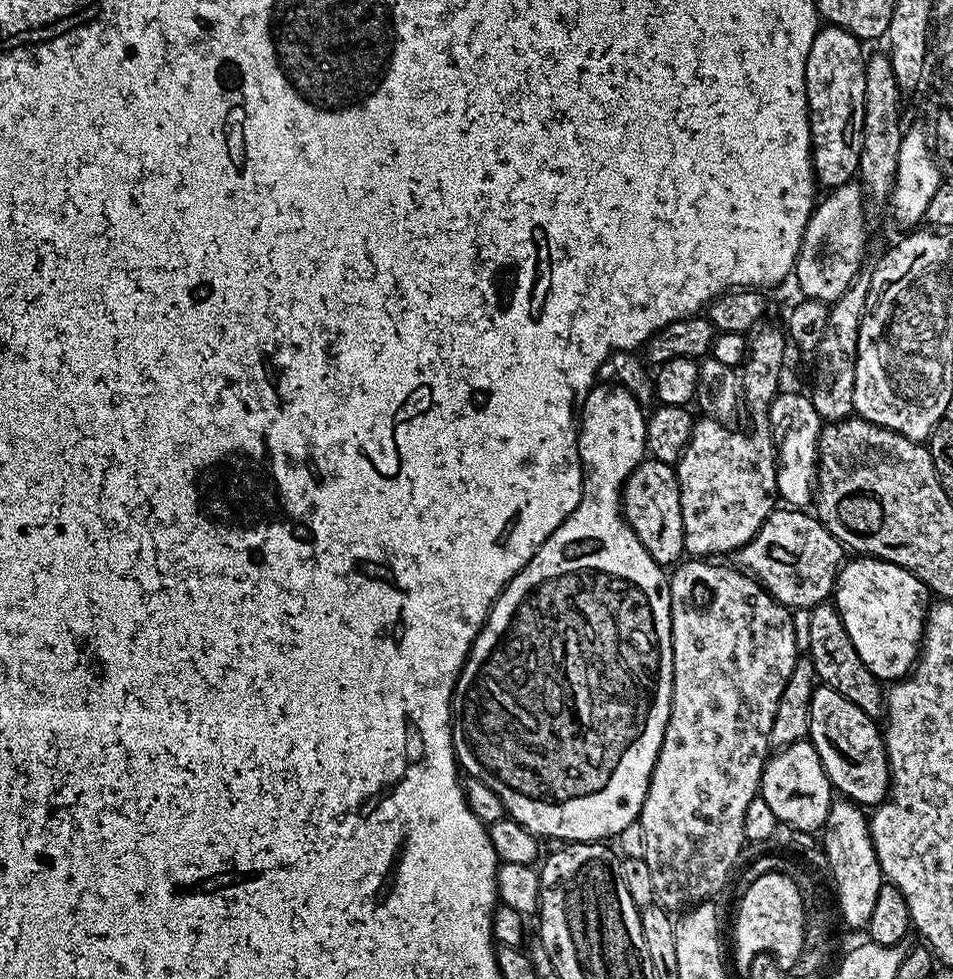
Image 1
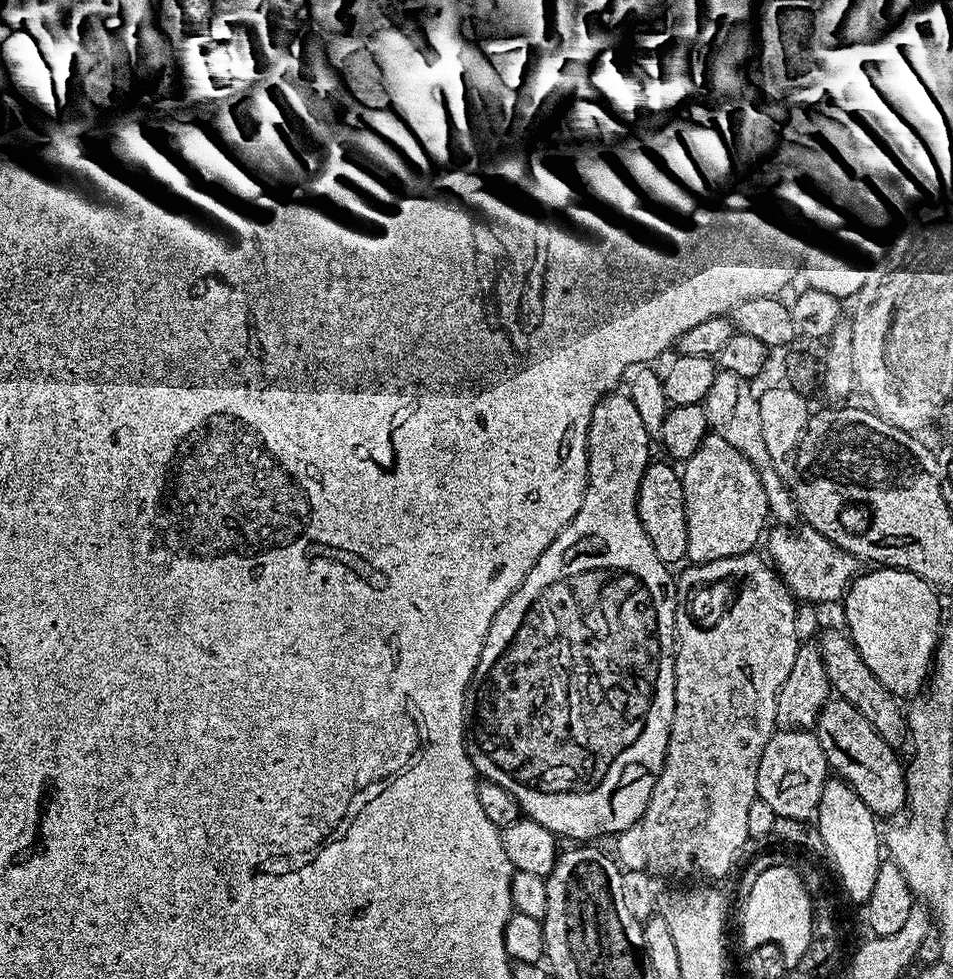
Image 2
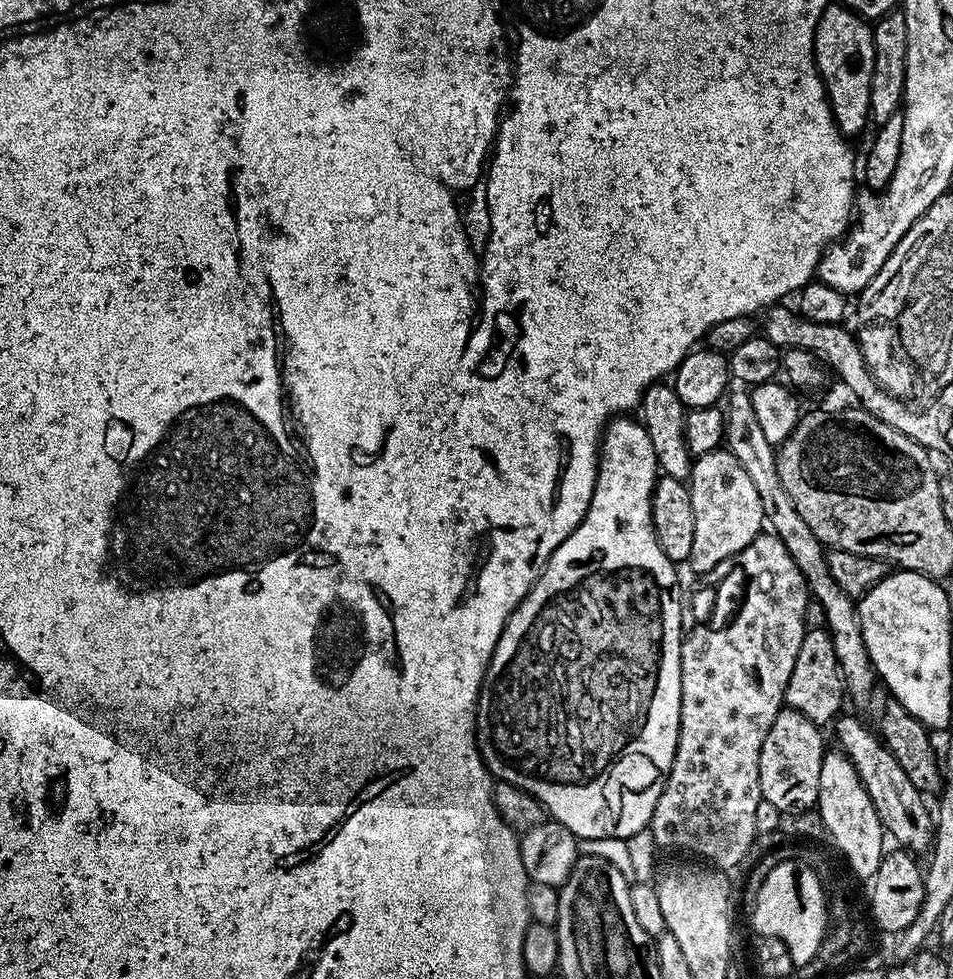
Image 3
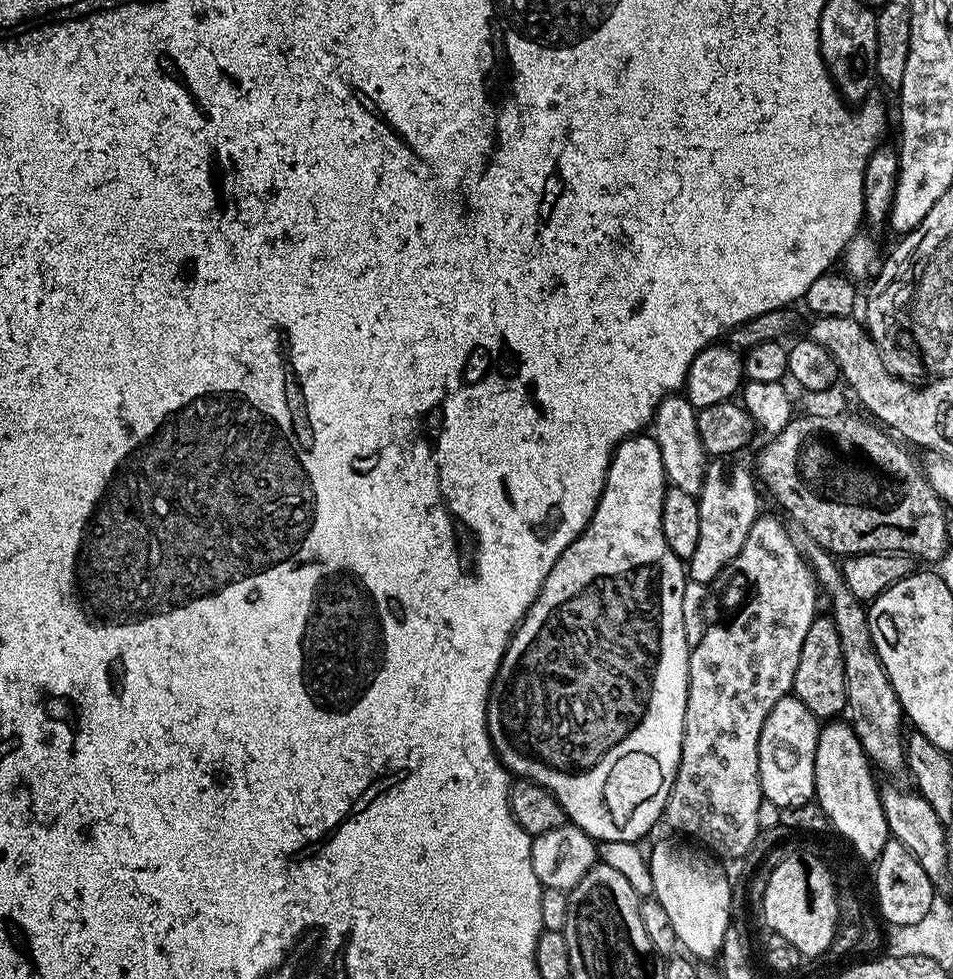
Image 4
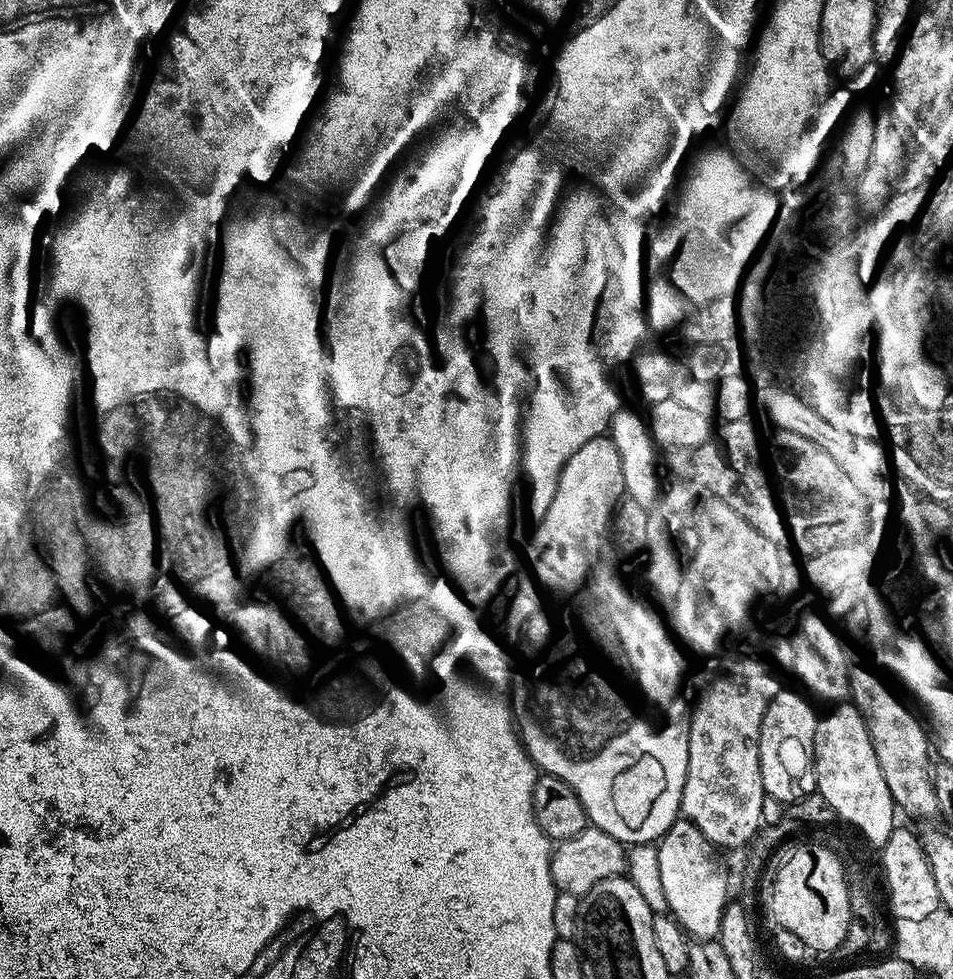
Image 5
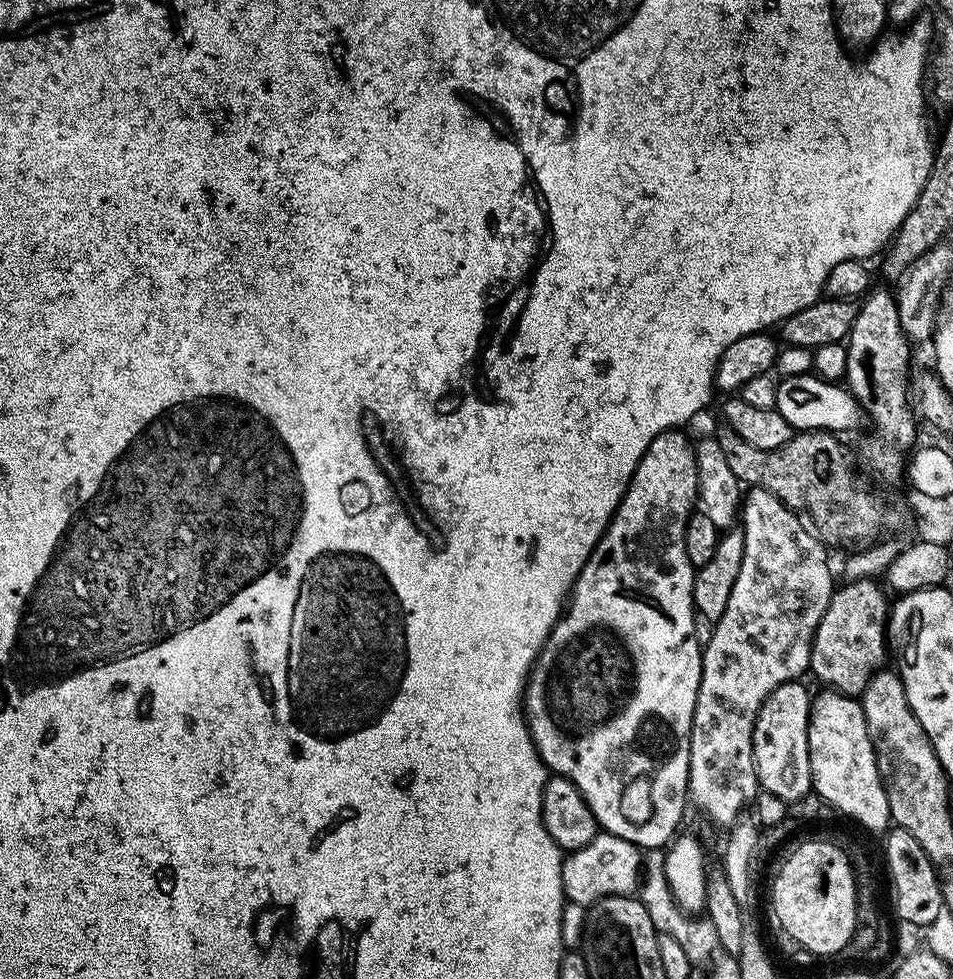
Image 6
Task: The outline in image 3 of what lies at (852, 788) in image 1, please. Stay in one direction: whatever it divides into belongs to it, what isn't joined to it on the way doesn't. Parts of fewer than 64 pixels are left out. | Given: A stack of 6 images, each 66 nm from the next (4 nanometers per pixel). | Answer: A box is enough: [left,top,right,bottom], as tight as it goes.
[835,715,935,854]

